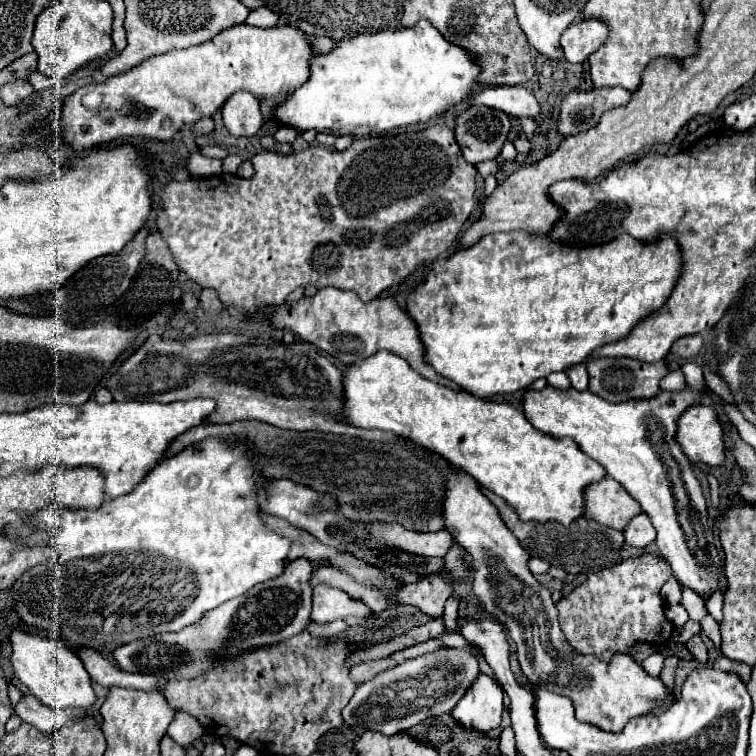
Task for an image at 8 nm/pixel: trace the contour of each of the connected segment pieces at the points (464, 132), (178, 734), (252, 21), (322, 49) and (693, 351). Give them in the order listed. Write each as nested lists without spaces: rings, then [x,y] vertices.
[[[471,106],[455,118],[455,140],[463,158],[471,164],[479,164],[501,152],[509,128],[511,122],[505,112],[487,106]]]
[[[177,712],[173,722],[169,724],[167,728],[167,734],[181,746],[187,746],[191,744],[193,740],[197,740],[201,736],[201,724],[197,722],[197,718],[193,718],[191,714],[185,714],[185,712]]]
[[[257,8],[247,16],[245,24],[259,26],[259,28],[273,28],[273,26],[277,26],[277,20],[279,20],[277,14],[271,12],[269,8]]]
[[[316,36],[310,38],[310,43],[315,53],[327,53],[337,41],[326,36]]]
[[[699,334],[683,336],[671,346],[671,354],[679,356],[679,358],[695,358],[699,354],[701,346],[703,346],[703,340],[701,340]]]

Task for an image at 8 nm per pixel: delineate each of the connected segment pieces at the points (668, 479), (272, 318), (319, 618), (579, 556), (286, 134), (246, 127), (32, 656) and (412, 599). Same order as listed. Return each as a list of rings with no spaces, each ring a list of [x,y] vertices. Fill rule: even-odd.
[[[547,384],[543,390],[527,390],[521,398],[523,398],[523,414],[537,430],[551,434],[553,438],[573,438],[587,456],[597,460],[607,470],[607,474],[611,478],[615,478],[641,504],[643,512],[651,518],[651,522],[657,530],[655,542],[657,542],[661,556],[671,564],[675,578],[683,586],[691,588],[701,598],[711,598],[715,592],[721,590],[721,586],[723,586],[721,580],[727,576],[723,570],[723,558],[719,556],[719,550],[713,540],[713,528],[709,524],[709,516],[705,512],[705,496],[701,492],[699,480],[693,474],[691,460],[685,456],[681,446],[677,446],[679,442],[675,440],[679,416],[687,408],[697,404],[703,398],[703,392],[693,390],[689,384],[685,384],[685,388],[681,388],[677,392],[659,390],[657,398],[645,398],[645,400],[633,398],[627,402],[607,402],[607,400],[599,398],[597,394],[593,394],[591,390],[585,390],[585,392],[579,392],[575,388],[559,390],[559,388],[553,388]],[[695,544],[705,548],[705,552],[711,560],[709,568],[701,566],[697,562]]]
[[[321,288],[315,296],[303,296],[299,302],[281,304],[269,312],[269,322],[277,330],[293,330],[305,342],[315,344],[317,348],[333,354],[343,364],[353,364],[375,350],[389,350],[409,362],[409,366],[419,372],[423,378],[433,378],[445,386],[457,388],[457,384],[447,382],[445,378],[437,376],[435,370],[429,368],[423,360],[423,348],[417,334],[417,326],[413,320],[399,308],[395,298],[375,298],[371,302],[361,302],[355,292],[345,292],[339,288]]]
[[[319,584],[313,590],[313,612],[311,618],[315,624],[327,624],[333,620],[343,620],[351,614],[367,614],[369,608],[363,602],[351,600],[347,592],[327,586],[327,584]]]
[[[479,484],[479,488],[497,506],[497,510],[499,510],[503,522],[507,524],[507,528],[517,536],[521,546],[531,556],[539,556],[539,558],[547,560],[549,564],[561,566],[567,574],[587,574],[587,572],[591,572],[595,568],[609,566],[611,560],[619,560],[621,558],[621,550],[625,546],[623,530],[613,530],[613,528],[601,526],[595,520],[589,520],[589,518],[583,518],[583,516],[577,518],[571,526],[561,526],[559,522],[545,522],[545,524],[535,522],[535,520],[523,522],[523,520],[519,520],[517,512],[503,498],[499,498],[493,492],[489,492],[481,484]]]
[[[281,126],[281,128],[275,132],[275,140],[277,140],[277,142],[287,142],[287,144],[293,144],[297,136],[299,136],[297,130],[285,128],[285,126]]]
[[[247,90],[231,94],[223,108],[223,122],[233,136],[253,136],[263,124],[259,100]]]
[[[11,630],[9,634],[13,654],[11,664],[15,670],[15,676],[29,688],[31,694],[35,694],[43,704],[51,708],[67,708],[67,706],[79,706],[89,708],[95,702],[95,692],[91,688],[91,676],[87,674],[81,658],[59,638],[47,638],[29,634],[25,630]]]
[[[433,574],[413,584],[403,584],[393,596],[402,606],[413,606],[429,616],[441,616],[445,600],[453,594],[455,582],[449,574]]]

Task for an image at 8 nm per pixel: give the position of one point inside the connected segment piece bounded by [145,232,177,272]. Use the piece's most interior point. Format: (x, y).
(157, 252)

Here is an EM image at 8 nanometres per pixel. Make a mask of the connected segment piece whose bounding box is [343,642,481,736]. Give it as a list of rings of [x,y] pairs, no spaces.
[[[471,642],[469,646],[471,650],[449,648],[447,652],[429,652],[379,672],[375,678],[361,684],[351,702],[343,708],[345,724],[363,724],[367,730],[391,736],[431,716],[451,712],[479,676],[481,648]]]

